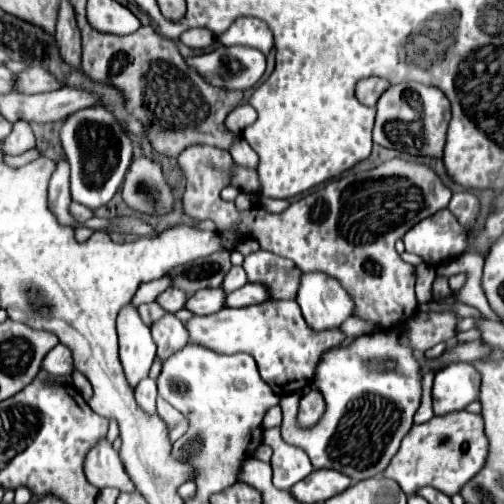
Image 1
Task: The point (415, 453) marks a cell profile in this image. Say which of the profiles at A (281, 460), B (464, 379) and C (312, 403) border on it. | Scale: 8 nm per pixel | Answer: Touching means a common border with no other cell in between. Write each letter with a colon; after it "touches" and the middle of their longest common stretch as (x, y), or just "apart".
A: apart
B: touches (449, 411)
C: apart

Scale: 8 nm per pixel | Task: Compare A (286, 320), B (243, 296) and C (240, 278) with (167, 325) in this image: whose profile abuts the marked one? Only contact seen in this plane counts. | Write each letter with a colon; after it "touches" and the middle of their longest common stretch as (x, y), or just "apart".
A: touches (187, 330)
B: apart
C: apart

